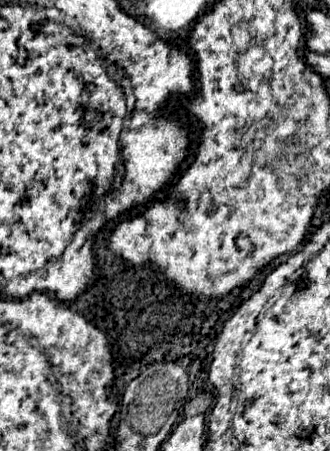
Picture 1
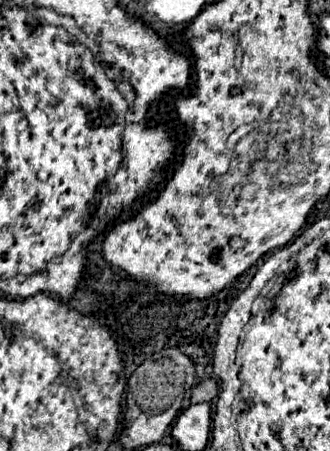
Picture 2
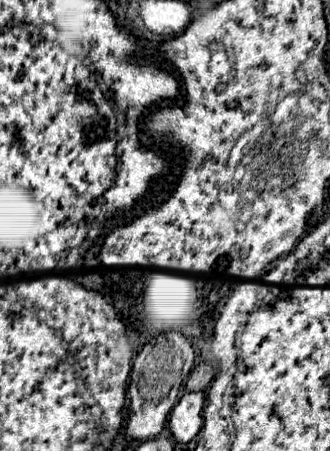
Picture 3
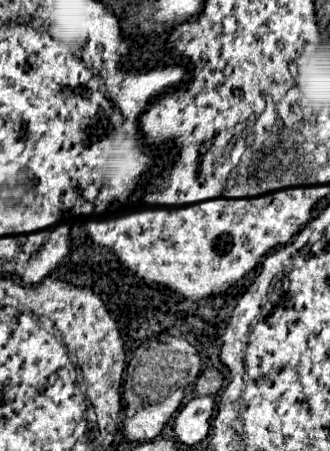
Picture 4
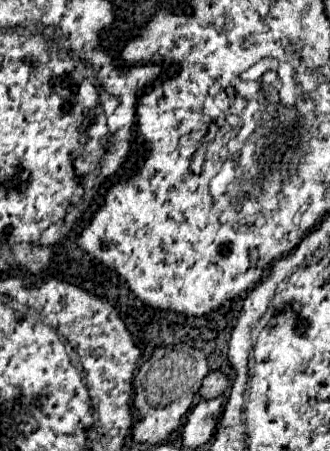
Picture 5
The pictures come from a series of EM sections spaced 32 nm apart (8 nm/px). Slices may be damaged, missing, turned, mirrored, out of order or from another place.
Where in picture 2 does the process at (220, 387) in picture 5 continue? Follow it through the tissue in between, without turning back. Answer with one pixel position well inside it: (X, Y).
(207, 390)

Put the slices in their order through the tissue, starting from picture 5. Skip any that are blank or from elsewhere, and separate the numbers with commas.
5, 4, 3, 2, 1

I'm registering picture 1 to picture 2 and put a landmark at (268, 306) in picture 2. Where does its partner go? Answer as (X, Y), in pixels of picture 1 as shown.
(279, 311)

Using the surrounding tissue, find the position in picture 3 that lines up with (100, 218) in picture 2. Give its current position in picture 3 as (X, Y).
(99, 229)

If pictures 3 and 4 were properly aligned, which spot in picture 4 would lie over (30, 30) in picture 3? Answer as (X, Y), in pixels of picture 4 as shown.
(37, 23)

